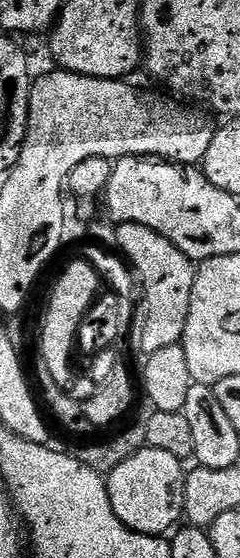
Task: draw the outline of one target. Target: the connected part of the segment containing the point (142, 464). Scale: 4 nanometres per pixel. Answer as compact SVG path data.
M144 448L137 451L121 468L106 475L107 491L113 512L120 520L139 534L166 535L166 530L176 529L175 521L184 517L185 477L184 463L169 452Z

